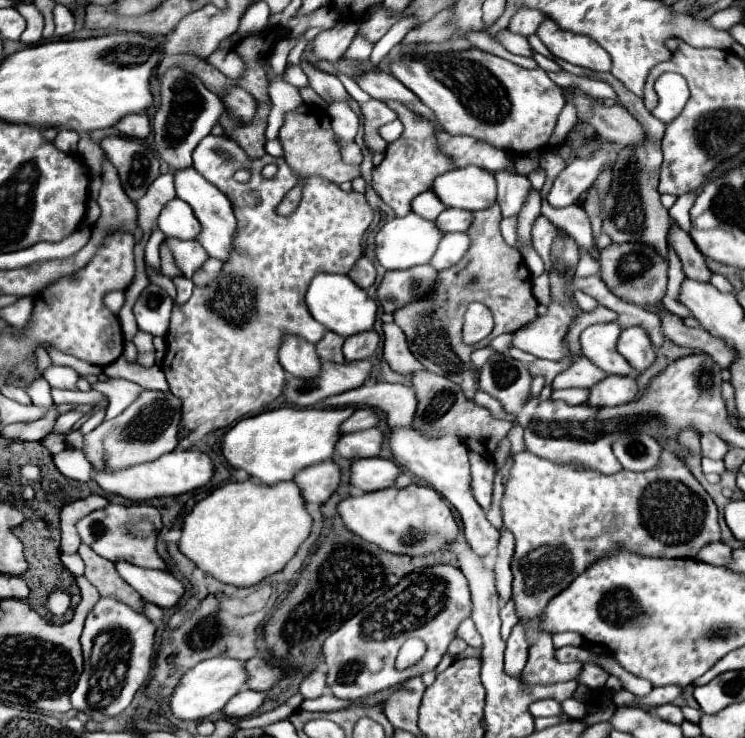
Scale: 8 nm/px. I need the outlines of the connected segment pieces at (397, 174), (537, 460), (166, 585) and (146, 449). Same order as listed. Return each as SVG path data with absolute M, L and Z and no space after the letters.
M389 101L387 105L401 119L403 135L397 141L387 145L385 159L377 167L373 167L371 187L395 211L397 217L405 217L409 213L411 199L417 197L423 191L429 191L433 179L437 175L449 171L449 169L455 169L455 165L451 167L449 161L445 161L445 157L441 157L441 153L437 149L437 141L435 141L435 127L433 127L433 123L417 117L415 113L405 109L405 105L401 105L401 103Z
M661 449L659 463L651 471L633 473L619 471L613 475L597 473L595 469L571 463L559 465L555 461L543 459L531 451L521 451L513 455L513 469L509 481L505 483L503 497L503 525L515 535L515 553L511 561L513 573L513 603L519 621L527 629L529 643L529 661L525 665L523 683L559 683L577 677L579 663L565 665L555 659L555 647L551 643L551 635L543 629L543 611L551 597L559 595L577 575L581 575L593 561L597 561L603 553L613 549L615 545L623 545L625 549L633 549L647 557L697 557L697 553L715 541L721 541L721 531L717 523L717 507L711 495L703 489L703 485L693 477L691 469L685 465L683 457L675 451Z
M125 559L115 561L115 569L147 603L155 603L157 607L173 607L183 595L183 585L167 571L137 567Z
M143 391L121 415L117 415L115 419L105 419L91 433L83 435L81 451L95 471L121 471L139 463L149 463L177 449L179 421L181 401L175 395L163 391Z

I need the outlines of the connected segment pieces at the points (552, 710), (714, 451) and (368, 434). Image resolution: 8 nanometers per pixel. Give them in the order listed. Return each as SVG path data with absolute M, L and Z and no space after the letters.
M541 699L531 703L531 715L533 717L551 717L551 715L561 715L561 703L555 699Z
M701 433L701 453L711 459L723 459L727 453L727 443L715 433Z
M373 427L373 429L363 429L355 433L345 433L339 437L335 445L335 453L341 457L347 455L365 455L365 457L377 457L381 451L383 443L383 431Z

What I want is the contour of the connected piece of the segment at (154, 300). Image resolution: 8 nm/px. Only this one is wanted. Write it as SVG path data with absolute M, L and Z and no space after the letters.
M147 285L133 307L139 329L151 335L167 335L171 307L173 299L159 285Z

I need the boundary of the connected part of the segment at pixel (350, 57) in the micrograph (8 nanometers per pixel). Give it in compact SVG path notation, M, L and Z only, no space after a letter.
M355 37L353 43L349 45L349 49L345 51L343 59L347 59L347 61L367 61L371 49L373 49L373 45L369 41L365 41L363 37Z

